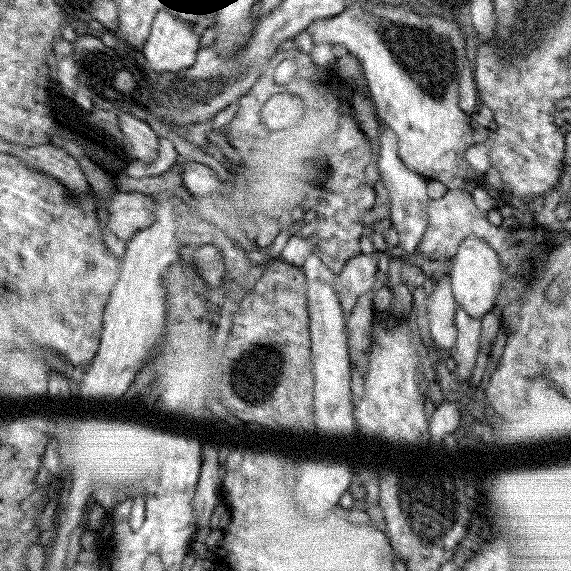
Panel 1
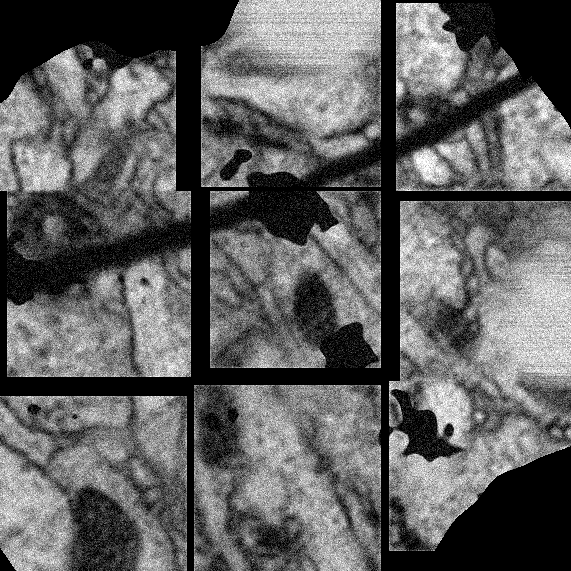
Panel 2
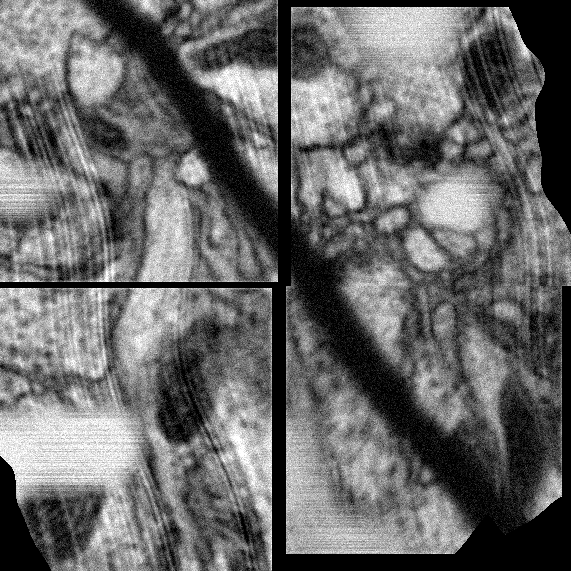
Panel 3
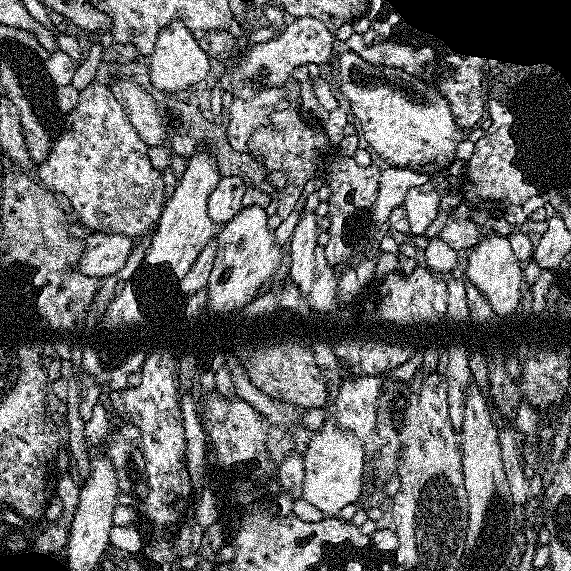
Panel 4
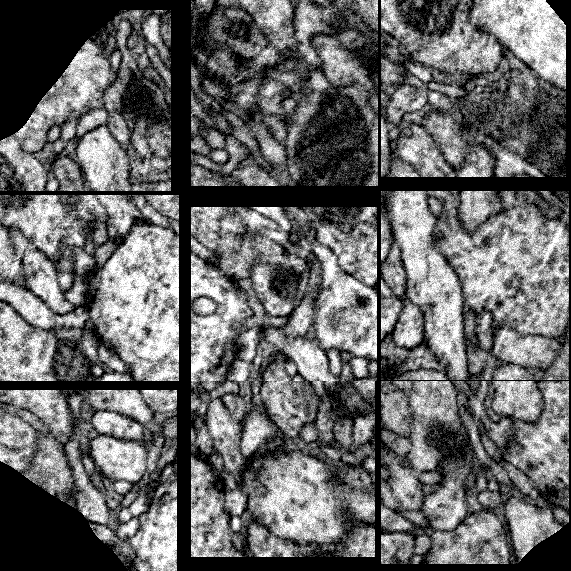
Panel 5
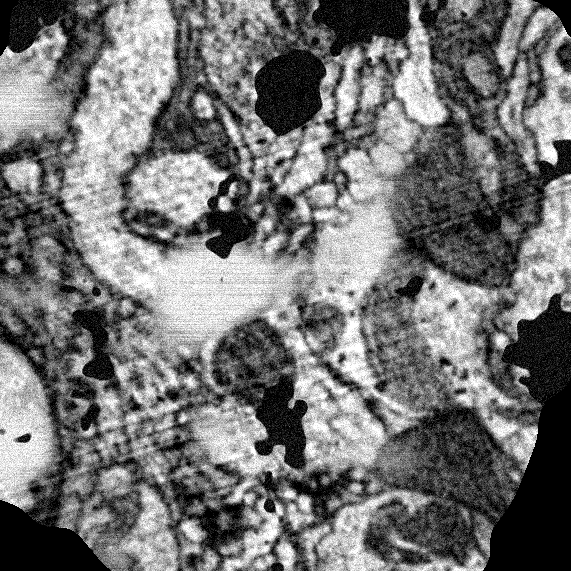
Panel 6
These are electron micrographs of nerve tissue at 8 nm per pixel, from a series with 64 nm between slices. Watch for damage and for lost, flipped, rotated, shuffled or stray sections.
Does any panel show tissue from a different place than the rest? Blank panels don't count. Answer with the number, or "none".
6

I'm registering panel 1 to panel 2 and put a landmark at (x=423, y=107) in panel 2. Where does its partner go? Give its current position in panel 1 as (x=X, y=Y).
(x=490, y=196)

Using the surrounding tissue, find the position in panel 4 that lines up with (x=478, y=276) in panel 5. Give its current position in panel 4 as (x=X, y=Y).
(x=145, y=199)

